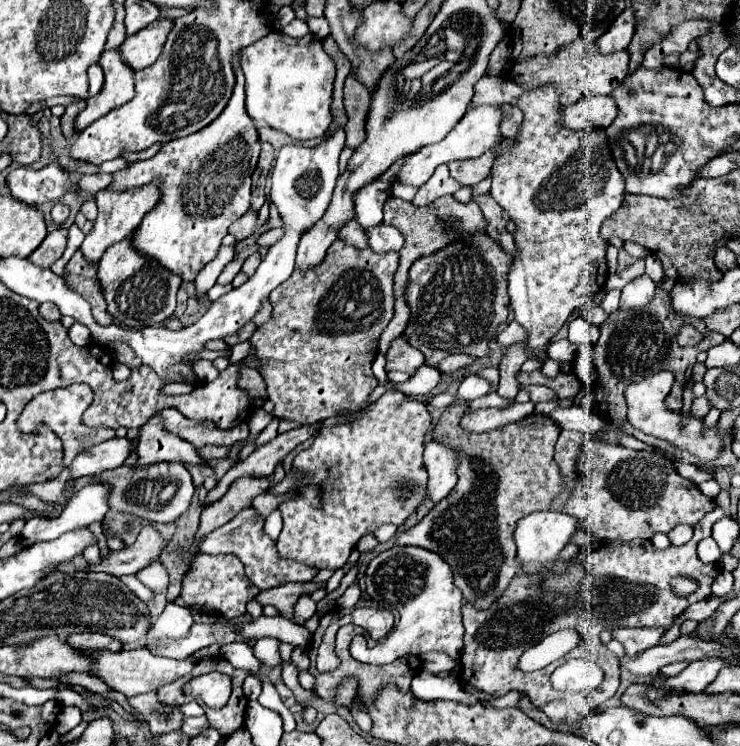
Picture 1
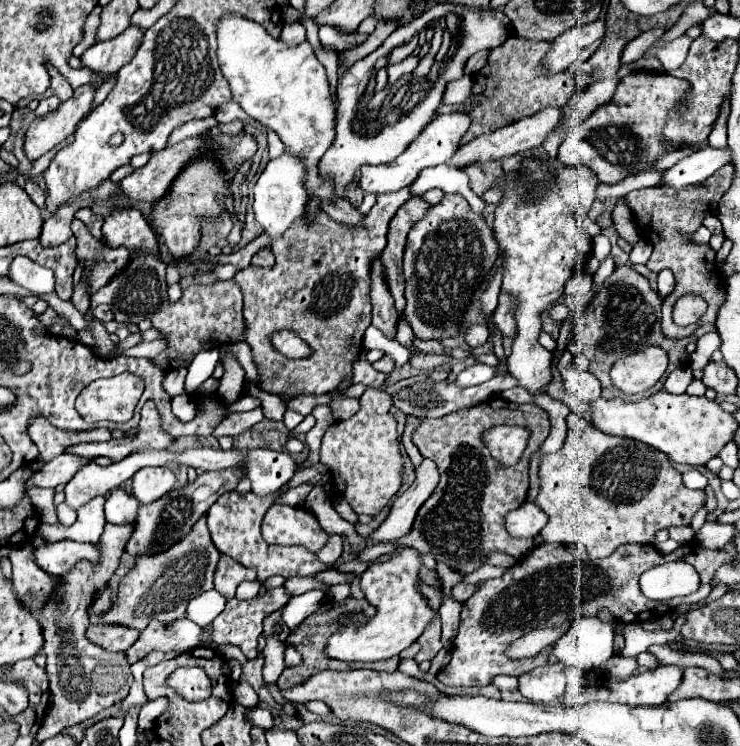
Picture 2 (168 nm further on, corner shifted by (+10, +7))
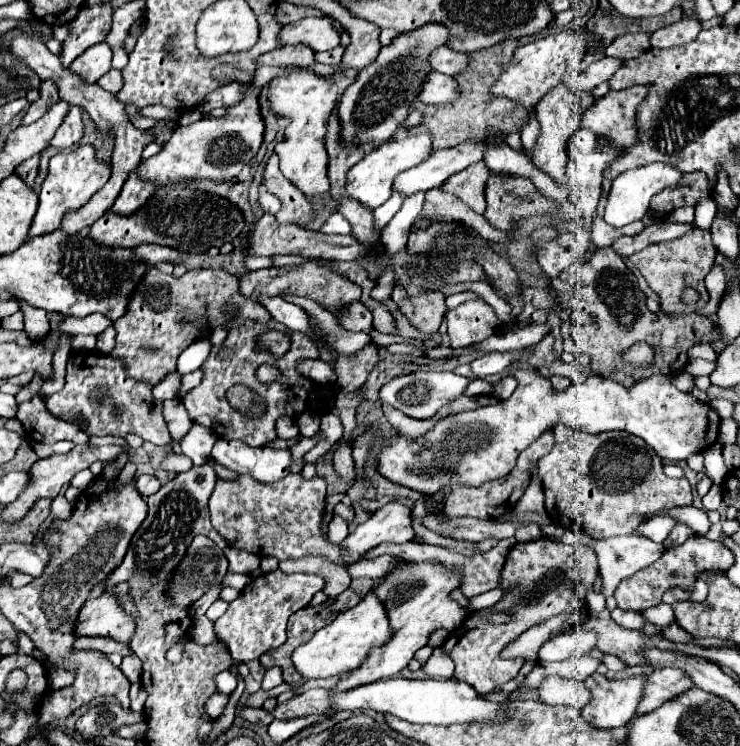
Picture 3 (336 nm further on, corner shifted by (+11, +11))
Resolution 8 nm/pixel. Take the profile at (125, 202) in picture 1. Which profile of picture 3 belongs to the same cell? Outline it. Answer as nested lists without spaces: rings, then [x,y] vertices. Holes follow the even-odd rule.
[[[258,88],[246,90],[244,98],[238,104],[228,106],[222,118],[200,120],[190,126],[178,126],[168,144],[164,144],[162,152],[148,160],[142,160],[138,168],[140,178],[154,182],[158,188],[180,184],[184,182],[184,178],[234,178],[256,156],[264,140],[264,120],[260,116],[258,96]]]

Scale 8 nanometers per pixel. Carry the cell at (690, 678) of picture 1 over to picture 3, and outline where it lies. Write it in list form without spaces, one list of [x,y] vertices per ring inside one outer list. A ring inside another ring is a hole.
[[[592,674],[586,680],[592,692],[590,704],[582,710],[582,718],[594,728],[610,730],[626,726],[634,716],[636,706],[642,698],[646,676],[634,676],[626,680],[608,680],[602,674]]]

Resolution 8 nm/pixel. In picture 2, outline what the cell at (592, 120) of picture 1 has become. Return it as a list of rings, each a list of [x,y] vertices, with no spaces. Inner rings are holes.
[[[545,108],[541,112],[537,112],[537,116],[529,116],[529,118],[523,118],[523,120],[517,120],[513,124],[507,124],[503,128],[497,128],[495,132],[491,134],[485,134],[485,136],[479,136],[475,140],[471,140],[469,144],[461,146],[459,152],[451,158],[451,166],[455,168],[463,168],[467,164],[473,164],[473,162],[487,162],[487,160],[503,160],[507,156],[513,156],[513,154],[519,154],[519,152],[525,152],[525,150],[535,150],[539,148],[547,136],[559,126],[563,118],[563,108]]]

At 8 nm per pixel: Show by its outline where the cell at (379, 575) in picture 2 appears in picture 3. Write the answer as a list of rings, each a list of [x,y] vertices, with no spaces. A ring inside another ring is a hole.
[[[368,592],[358,606],[342,612],[330,626],[324,626],[322,630],[318,630],[310,638],[310,642],[298,646],[292,652],[292,664],[300,672],[300,676],[306,680],[338,676],[352,668],[358,668],[364,662],[364,656],[374,646],[382,646],[390,638],[392,638],[392,630],[388,626],[386,610],[382,602],[374,596],[374,592]]]

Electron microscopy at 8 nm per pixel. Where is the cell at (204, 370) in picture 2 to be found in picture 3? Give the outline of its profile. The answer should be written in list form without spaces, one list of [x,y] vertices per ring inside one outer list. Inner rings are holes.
[[[196,340],[196,344],[190,344],[180,356],[178,356],[178,372],[180,374],[188,374],[198,370],[204,360],[208,358],[208,348],[210,344],[206,340]]]

